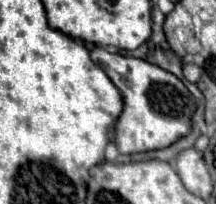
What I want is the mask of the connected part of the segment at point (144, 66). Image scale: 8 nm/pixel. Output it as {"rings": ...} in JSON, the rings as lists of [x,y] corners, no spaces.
{"rings":[[[94,47],[90,55],[92,61],[106,71],[124,97],[124,111],[114,125],[114,143],[120,153],[130,155],[166,149],[192,131],[192,115],[198,107],[198,101],[176,75],[144,59],[124,57],[120,53],[112,55],[102,47]]]}

